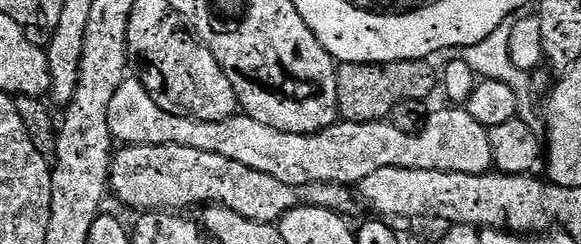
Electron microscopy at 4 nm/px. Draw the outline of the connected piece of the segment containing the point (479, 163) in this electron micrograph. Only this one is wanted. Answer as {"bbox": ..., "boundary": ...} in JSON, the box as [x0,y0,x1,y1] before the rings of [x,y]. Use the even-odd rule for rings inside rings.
{"bbox":[109,82,496,188],"boundary":[[[126,82],[109,113],[114,140],[127,145],[175,144],[221,153],[221,157],[241,161],[241,165],[249,165],[249,169],[269,173],[298,188],[313,183],[358,185],[369,173],[390,167],[486,175],[496,162],[492,132],[466,109],[437,112],[428,121],[427,128],[416,135],[394,127],[391,121],[340,121],[315,135],[294,135],[270,127],[262,119],[252,119],[246,113],[220,123],[201,122],[171,112],[157,102],[156,96],[141,83]]]}

